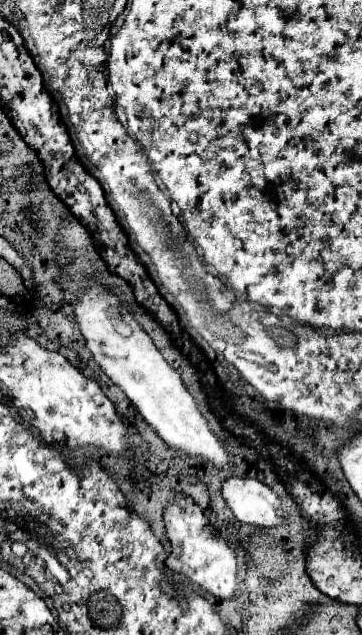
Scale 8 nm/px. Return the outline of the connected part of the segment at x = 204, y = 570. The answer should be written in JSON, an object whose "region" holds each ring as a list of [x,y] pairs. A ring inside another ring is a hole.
{"region":[[[175,495],[175,499],[165,509],[165,527],[167,527],[167,537],[171,541],[171,555],[167,557],[165,565],[173,573],[183,575],[189,583],[201,587],[203,591],[211,593],[219,601],[235,599],[239,593],[235,551],[209,525],[201,507],[191,497]]]}

